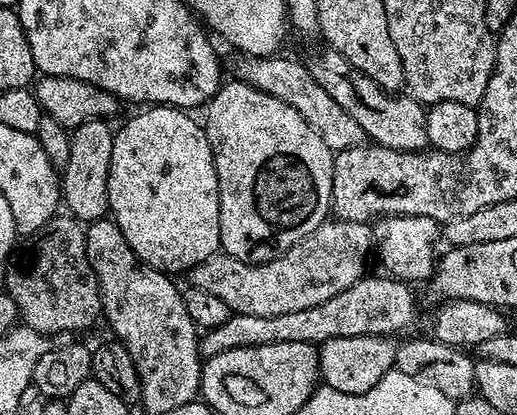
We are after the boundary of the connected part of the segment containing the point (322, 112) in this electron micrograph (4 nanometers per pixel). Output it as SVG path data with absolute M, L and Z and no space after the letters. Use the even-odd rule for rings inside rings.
M285 55L249 58L248 69L242 73L243 80L256 89L274 95L284 103L289 103L312 127L323 135L323 141L334 153L361 145L366 136L357 122L332 99L326 89L309 73L308 65L288 59Z

